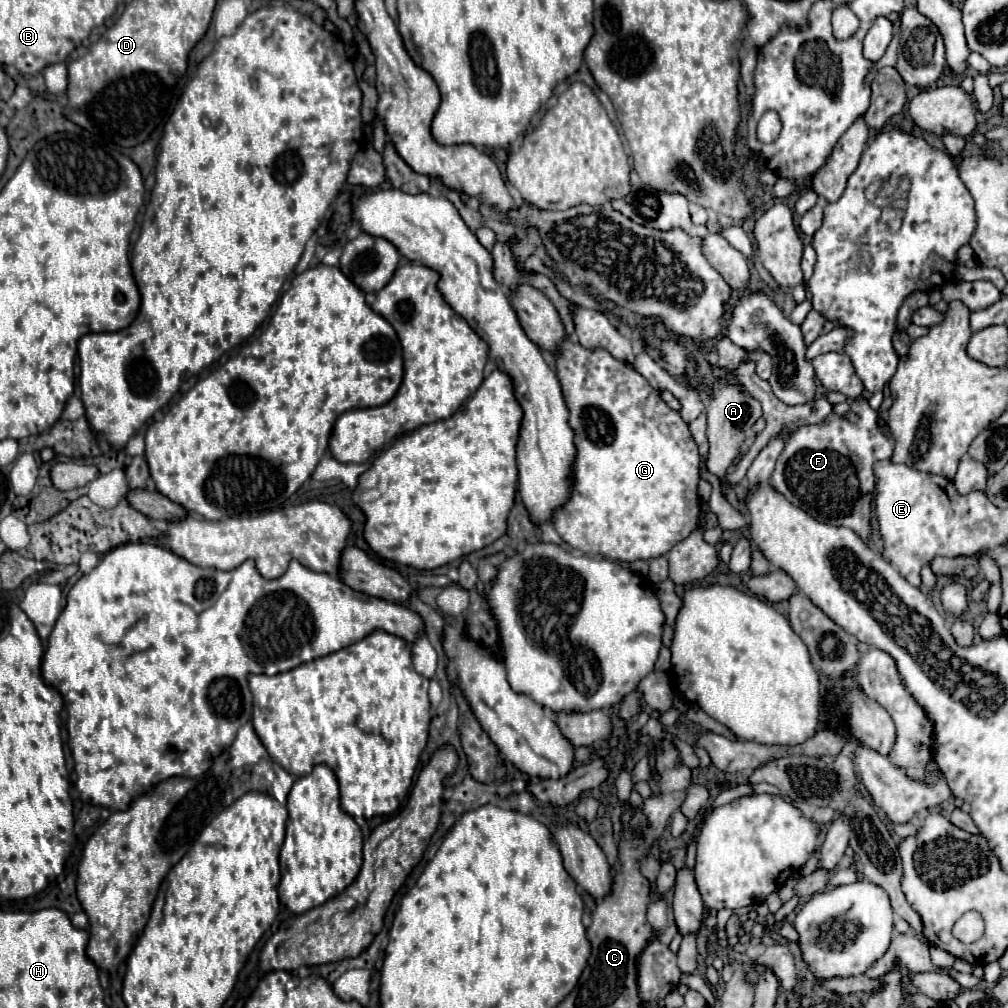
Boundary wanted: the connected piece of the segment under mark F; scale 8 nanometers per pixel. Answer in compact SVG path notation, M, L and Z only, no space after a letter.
M856 399L852 411L860 421L848 423L832 413L826 425L806 425L798 429L784 445L772 473L772 487L792 505L808 511L812 517L828 519L834 525L854 529L862 539L870 537L870 503L874 497L874 463L890 459L892 443L878 427L878 413L866 399Z

